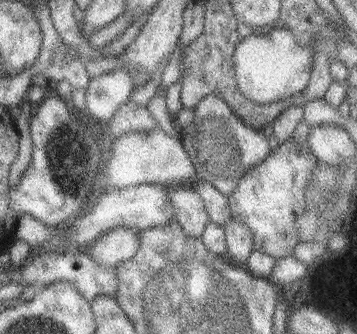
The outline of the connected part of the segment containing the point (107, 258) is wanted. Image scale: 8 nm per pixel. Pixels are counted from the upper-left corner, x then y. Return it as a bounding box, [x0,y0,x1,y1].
[86,227,139,268]

